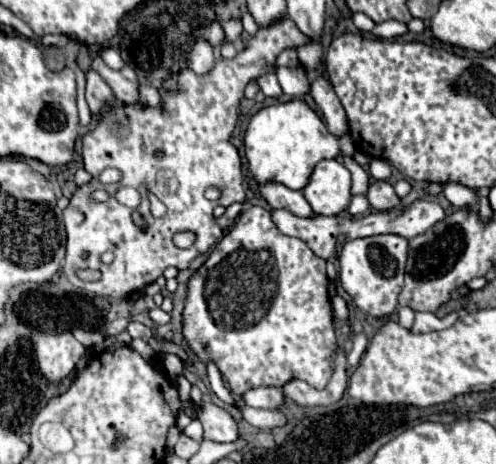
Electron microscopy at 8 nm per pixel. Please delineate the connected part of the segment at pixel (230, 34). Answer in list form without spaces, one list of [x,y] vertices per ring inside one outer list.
[[[235,17],[223,21],[223,29],[225,29],[225,39],[227,39],[227,41],[235,41],[235,39],[243,33],[243,25],[241,25],[241,21],[235,19]]]

